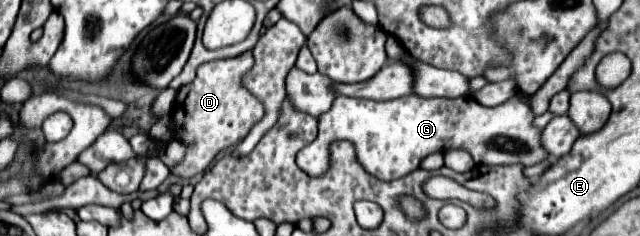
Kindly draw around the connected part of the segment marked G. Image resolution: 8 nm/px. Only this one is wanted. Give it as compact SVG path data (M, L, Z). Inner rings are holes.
M340 95L336 97L336 105L332 105L328 113L318 117L318 137L298 153L296 157L298 167L306 171L310 177L322 177L330 169L330 145L338 139L352 141L356 147L356 155L360 163L366 167L366 171L384 181L400 179L412 173L414 169L418 169L420 161L428 157L430 153L436 153L436 151L444 153L454 147L468 149L478 165L530 167L530 165L550 159L550 153L542 145L542 129L534 125L532 109L518 99L508 99L506 103L498 107L484 107L472 97L428 99L420 95L408 95L400 99L390 99L390 101L370 101L370 99L354 99L354 97Z

